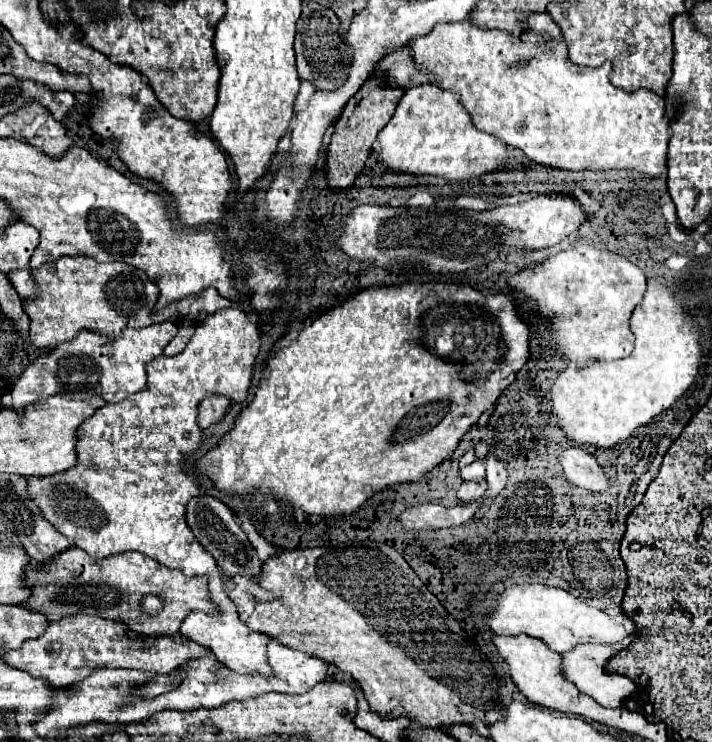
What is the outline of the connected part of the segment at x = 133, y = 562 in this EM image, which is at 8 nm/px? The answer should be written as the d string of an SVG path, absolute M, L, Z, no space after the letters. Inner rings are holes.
M72 546L48 562L38 564L30 562L24 572L24 584L32 590L24 608L32 612L40 612L48 618L48 622L56 622L60 618L70 618L76 614L94 614L100 618L124 618L124 622L134 622L134 630L138 634L176 634L184 616L190 610L212 612L214 604L208 600L208 586L204 576L186 578L180 570L158 564L146 554L124 552L114 554L104 560L92 558L84 550ZM156 594L166 604L160 610L160 616L144 614L140 602L144 596Z

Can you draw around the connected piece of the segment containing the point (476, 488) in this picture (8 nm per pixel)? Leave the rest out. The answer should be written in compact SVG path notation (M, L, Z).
M464 482L458 488L458 500L464 502L464 504L480 500L482 494L484 494L484 490L486 490L486 482Z

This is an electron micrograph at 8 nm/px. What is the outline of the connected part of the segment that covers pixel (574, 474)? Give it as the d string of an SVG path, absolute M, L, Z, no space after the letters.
M566 446L564 450L560 450L558 462L562 466L564 478L570 484L586 488L586 490L594 490L594 492L604 492L608 488L606 474L598 466L596 458L584 448Z

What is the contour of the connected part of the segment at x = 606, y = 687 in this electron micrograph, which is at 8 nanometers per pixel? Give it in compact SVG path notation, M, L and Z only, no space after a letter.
M584 644L584 646L576 646L568 652L562 654L562 674L564 678L568 678L582 694L592 696L600 706L606 708L618 708L622 704L624 698L628 698L632 692L636 692L636 686L630 678L620 676L620 674L608 674L604 670L606 660L616 652L622 650L624 644L618 646L602 646L602 644Z

